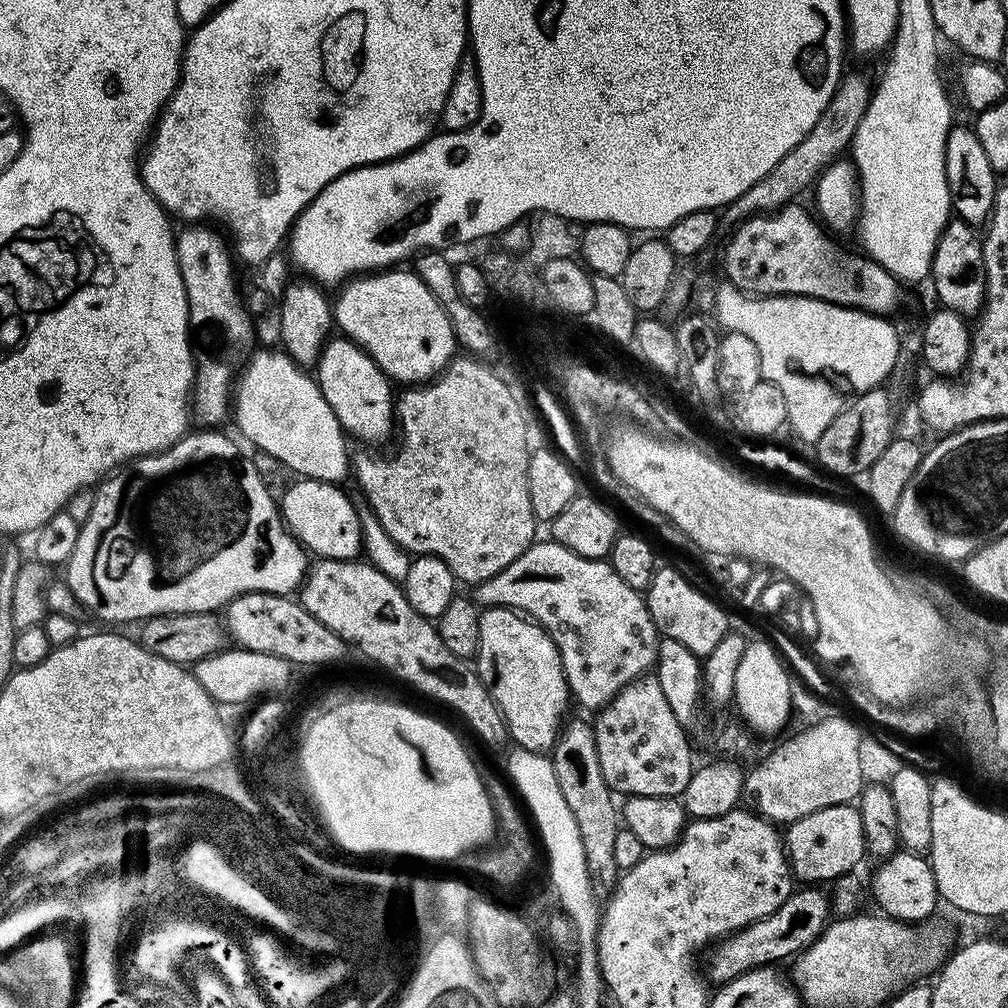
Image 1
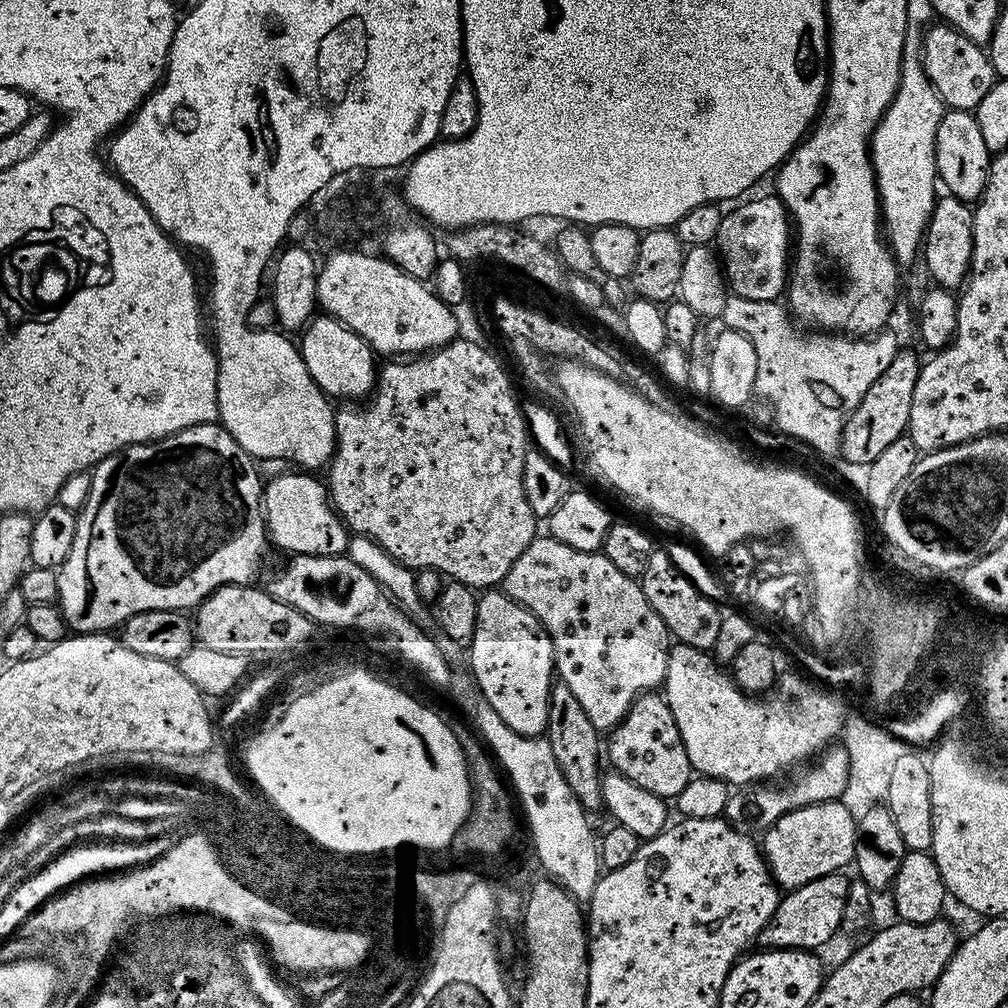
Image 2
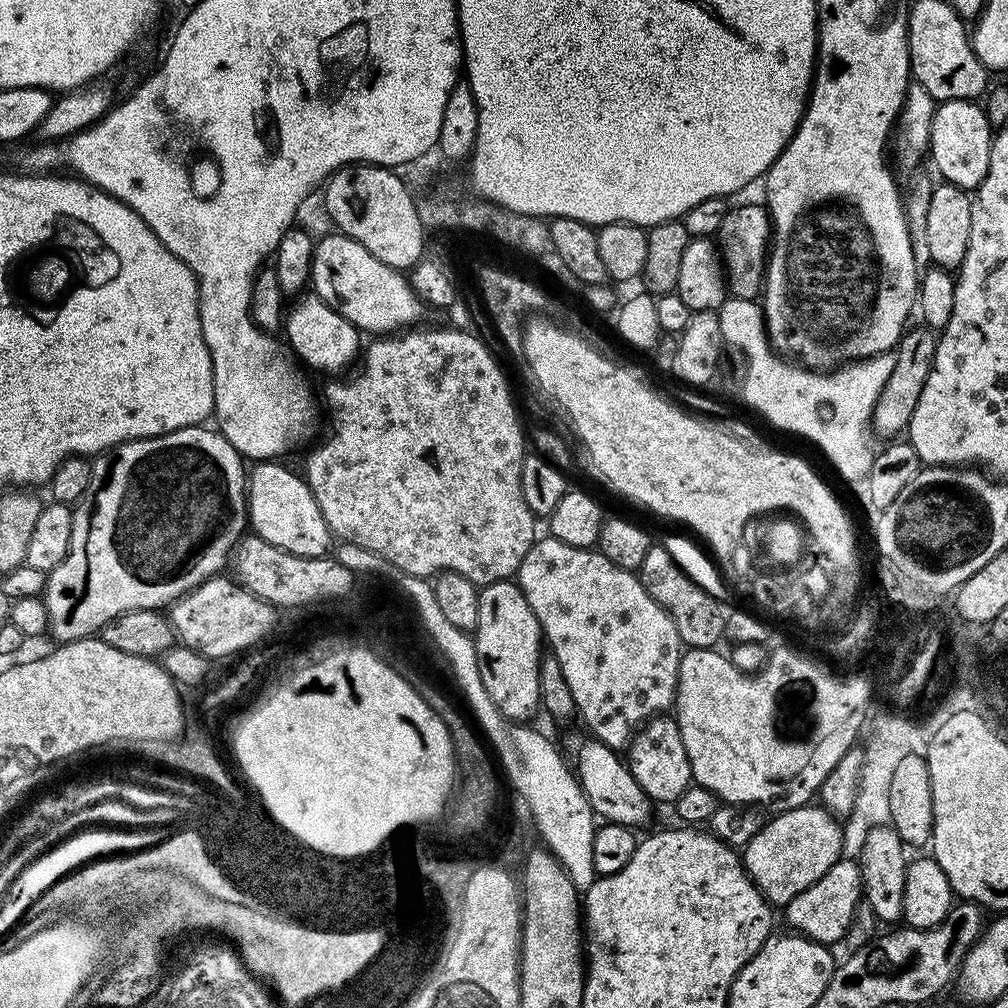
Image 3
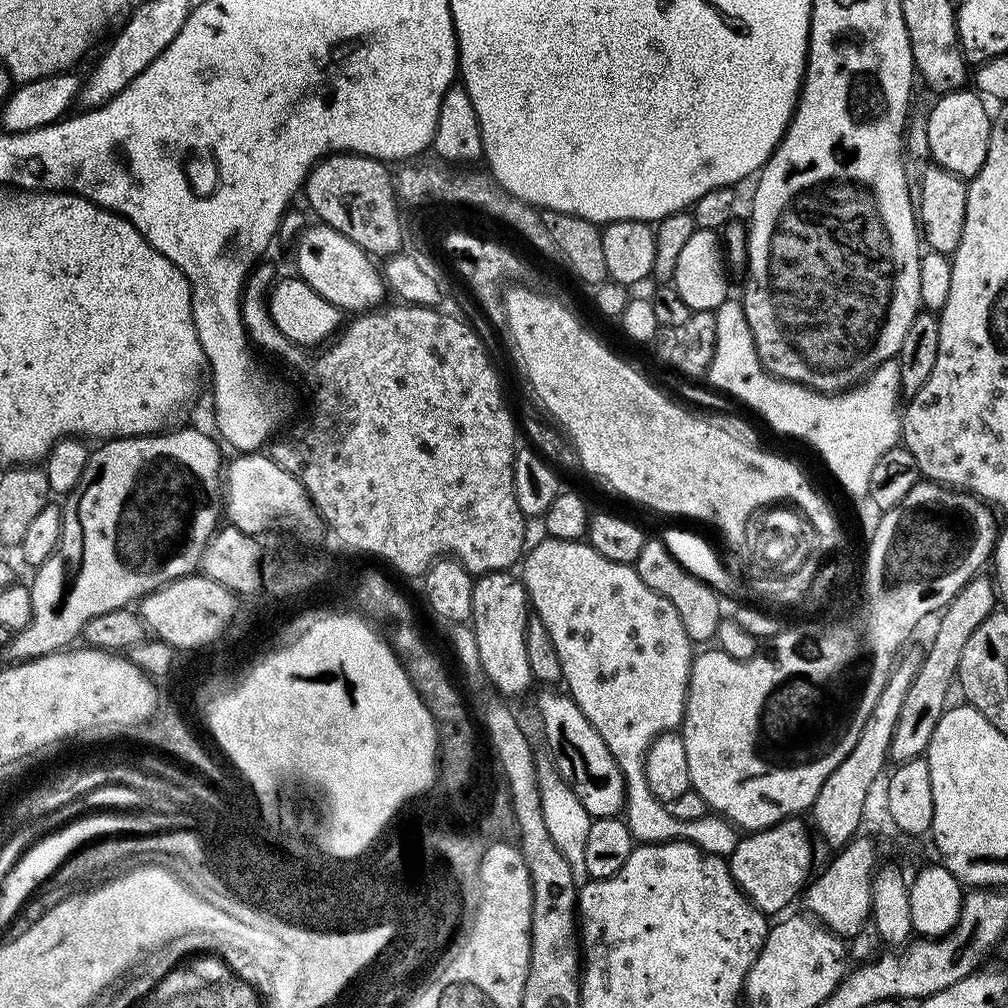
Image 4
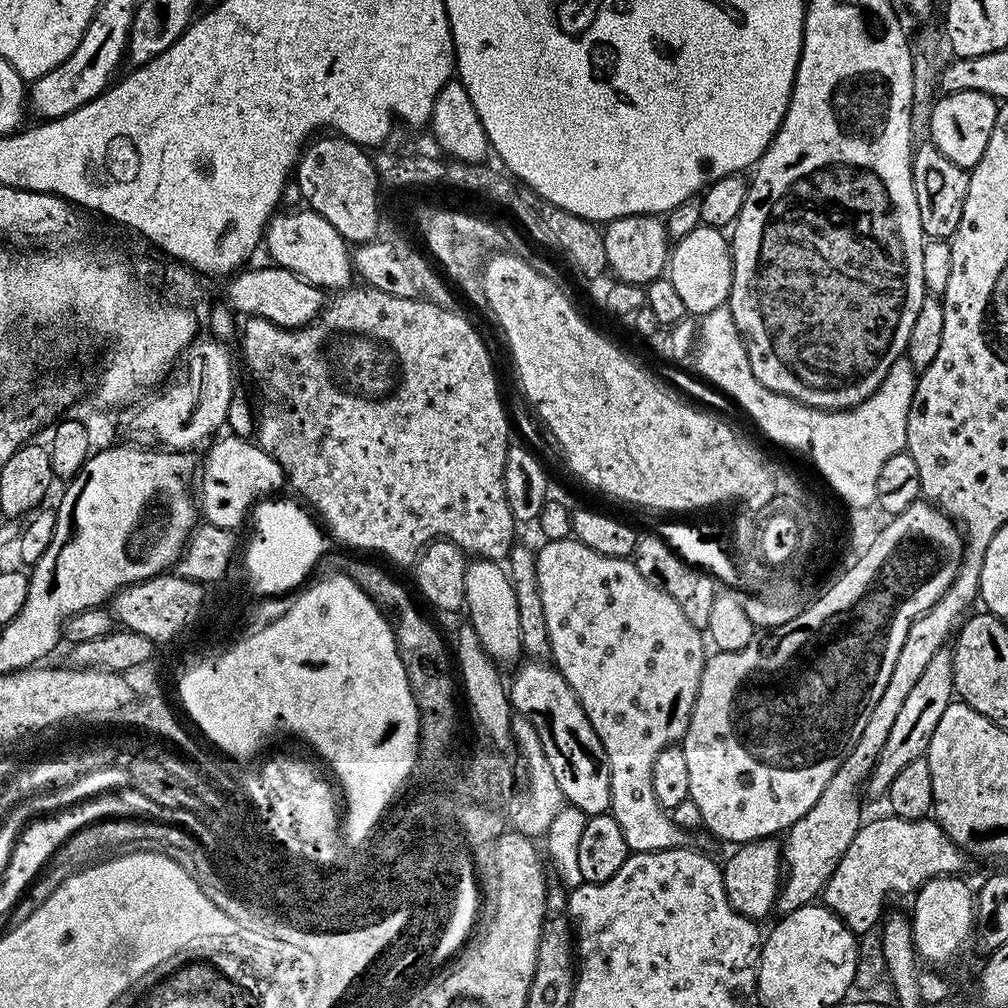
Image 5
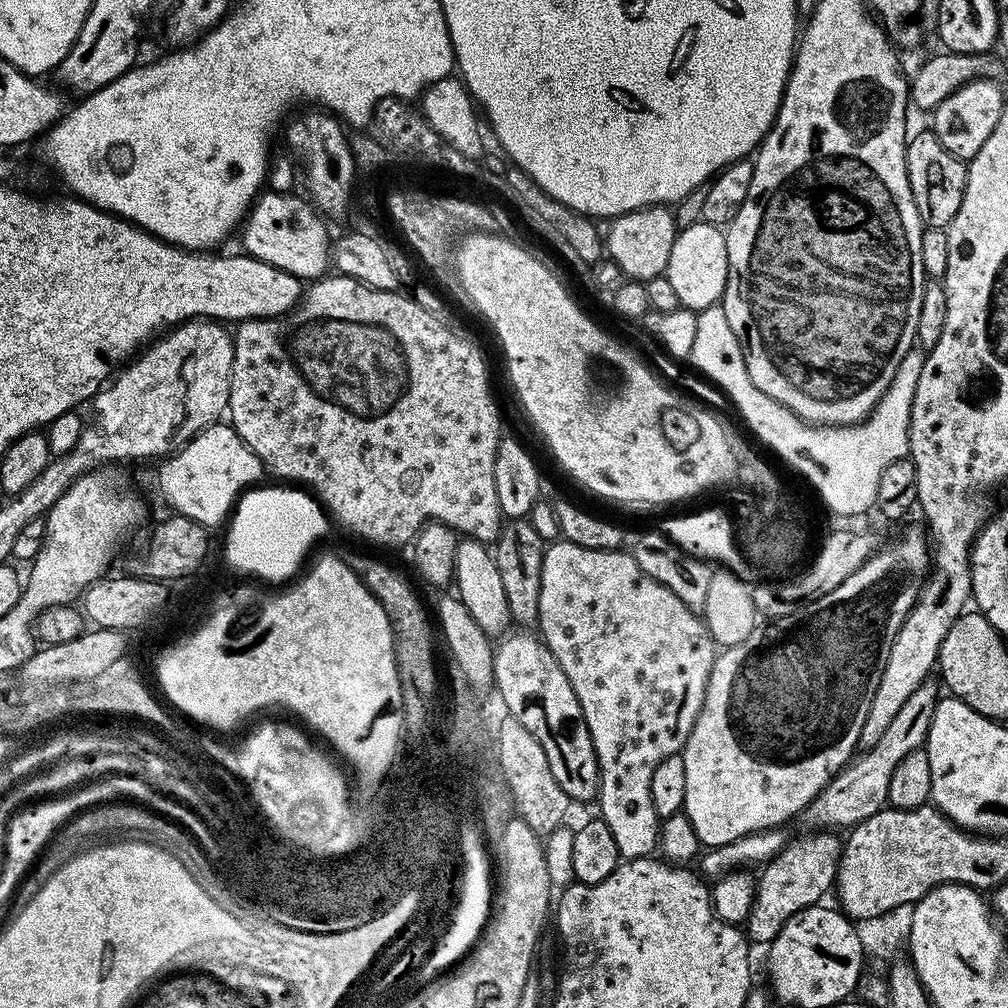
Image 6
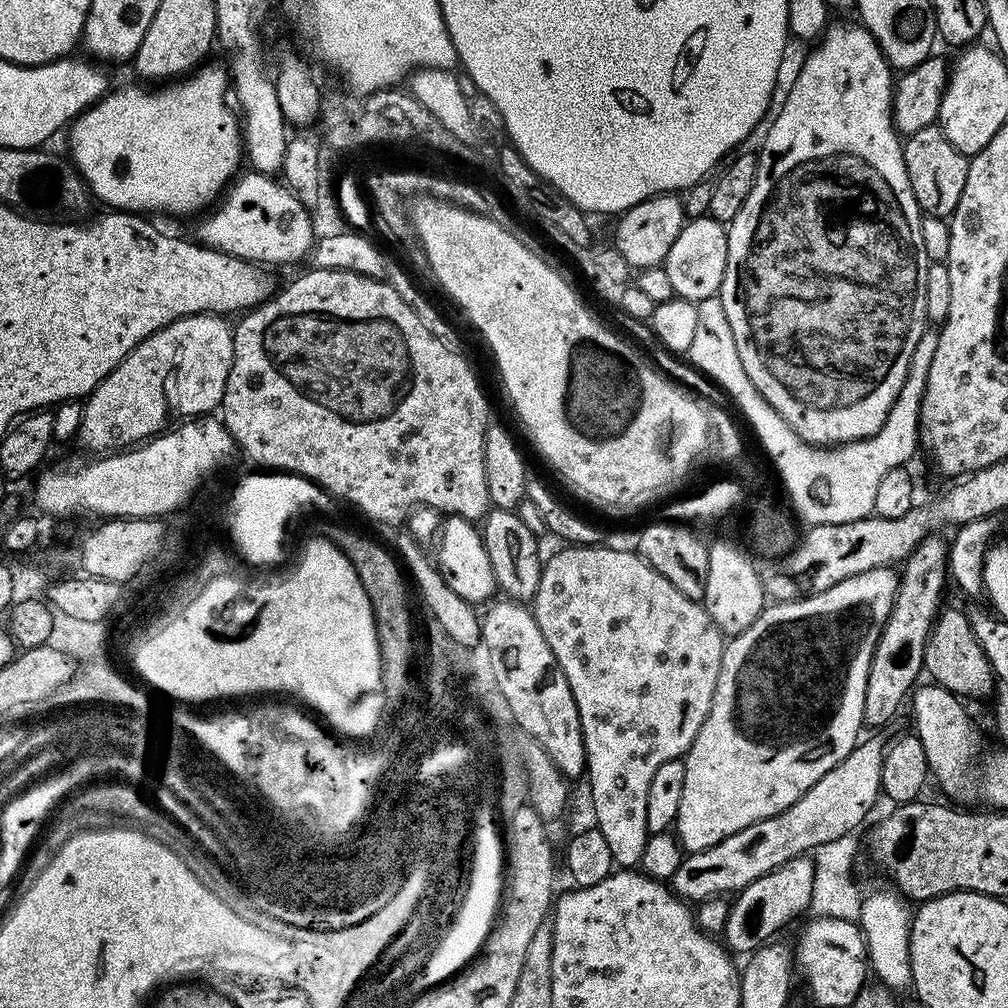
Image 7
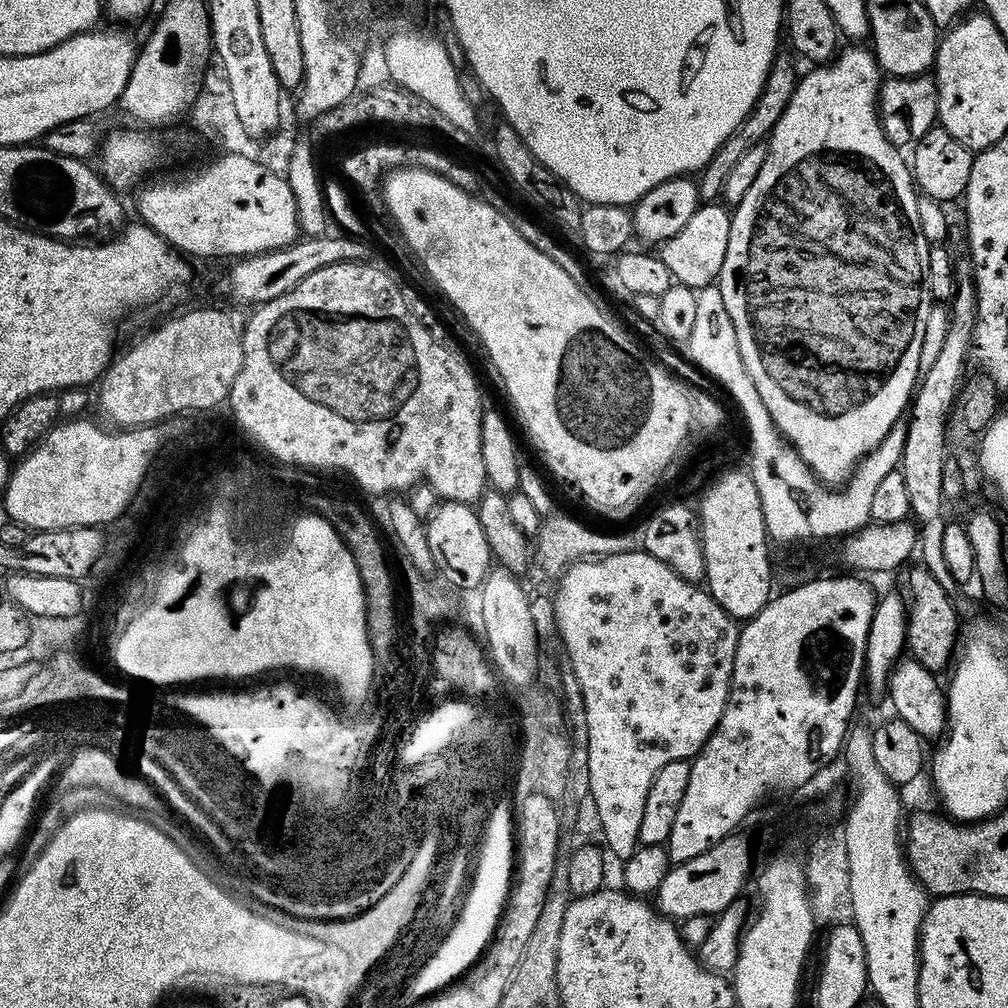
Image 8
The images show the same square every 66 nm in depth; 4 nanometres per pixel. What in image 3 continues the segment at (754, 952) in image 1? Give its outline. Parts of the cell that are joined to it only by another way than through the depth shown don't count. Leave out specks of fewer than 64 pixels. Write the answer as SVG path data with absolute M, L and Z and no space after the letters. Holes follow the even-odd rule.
M841 858L814 886L806 886L802 894L798 894L783 909L784 920L793 933L805 936L825 946L839 945L843 941L846 930L850 930L850 922L856 913L858 902L862 899L864 887L860 877L860 865L855 859Z

